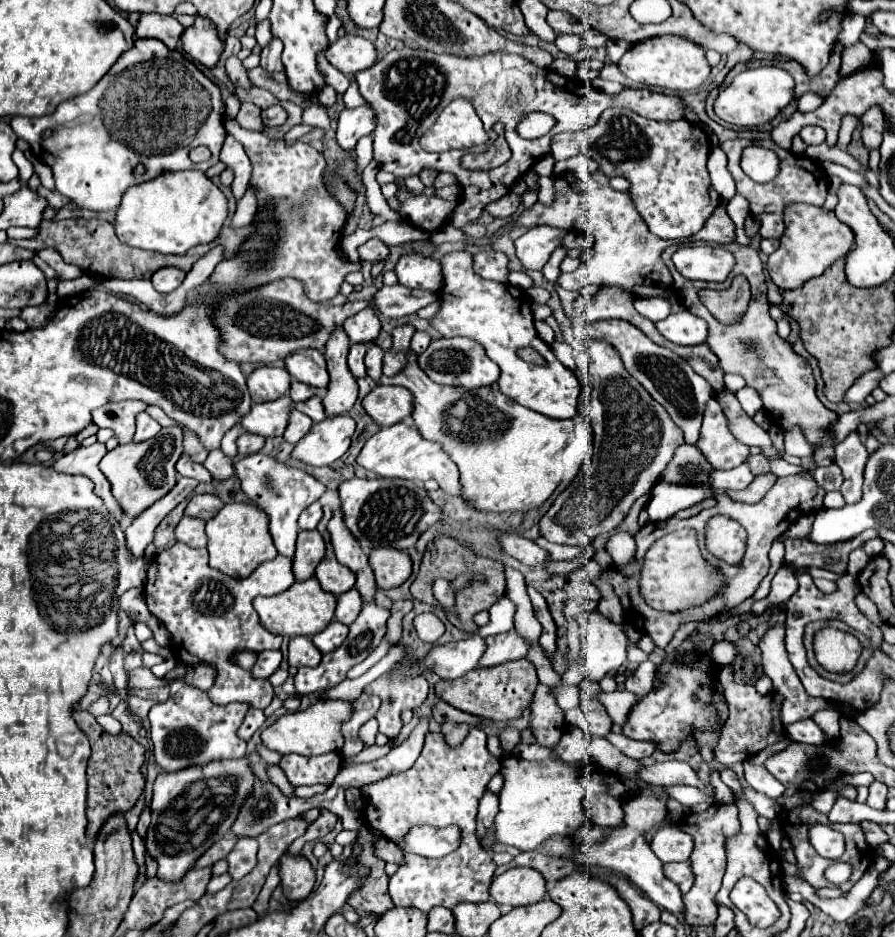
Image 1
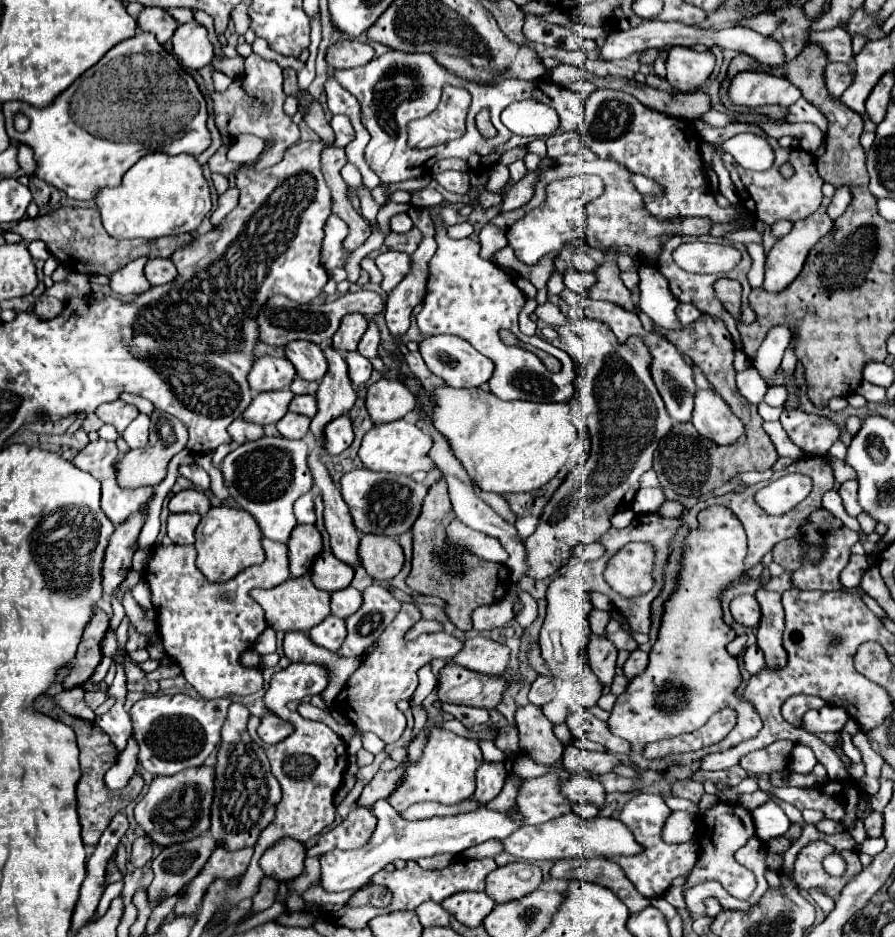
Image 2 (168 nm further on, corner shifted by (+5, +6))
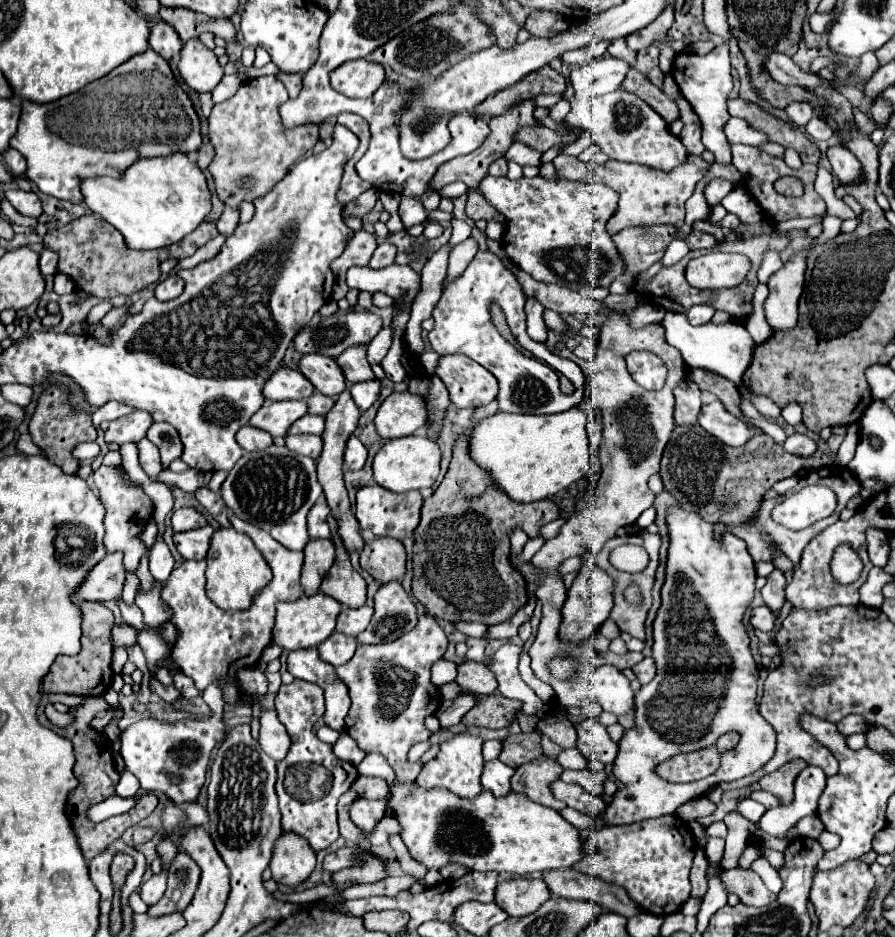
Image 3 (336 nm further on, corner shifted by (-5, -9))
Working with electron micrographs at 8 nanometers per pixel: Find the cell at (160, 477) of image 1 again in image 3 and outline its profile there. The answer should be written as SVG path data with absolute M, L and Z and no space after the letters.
M155 422L147 430L147 438L159 448L161 462L165 466L169 466L169 462L173 458L179 458L181 452L183 452L183 444L179 440L179 434L177 434L177 430L171 424L159 424L159 422Z

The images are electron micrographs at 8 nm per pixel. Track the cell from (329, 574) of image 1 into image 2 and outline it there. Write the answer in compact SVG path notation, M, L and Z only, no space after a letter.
M317 499L317 509L319 509L319 529L325 537L323 541L323 551L319 553L315 565L313 565L313 571L311 571L311 577L313 577L313 583L319 587L319 589L325 589L329 593L333 591L339 591L339 589L345 589L347 585L351 585L351 579L355 575L353 567L349 567L347 563L339 561L333 553L331 553L331 547L329 547L329 539L327 539L327 533L321 525L321 501Z

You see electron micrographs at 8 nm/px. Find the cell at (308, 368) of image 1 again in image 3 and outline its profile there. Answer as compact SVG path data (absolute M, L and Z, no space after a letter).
M305 354L299 362L299 370L315 386L315 390L325 396L339 396L347 386L343 370L335 362L335 358L321 354Z

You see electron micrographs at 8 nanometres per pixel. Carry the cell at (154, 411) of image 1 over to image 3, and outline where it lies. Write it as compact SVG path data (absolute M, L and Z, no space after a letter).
M111 400L111 402L107 402L107 404L103 404L101 408L95 410L95 414L93 414L93 424L99 426L103 420L109 420L109 422L111 422L111 420L117 420L119 416L125 416L125 414L129 414L129 412L133 412L131 406Z

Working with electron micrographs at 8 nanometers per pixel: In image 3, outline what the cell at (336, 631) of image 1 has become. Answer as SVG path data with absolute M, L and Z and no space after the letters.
M333 632L325 642L321 642L317 646L319 656L329 662L331 666L341 666L345 662L349 662L357 650L357 642L353 636L343 636L339 632Z

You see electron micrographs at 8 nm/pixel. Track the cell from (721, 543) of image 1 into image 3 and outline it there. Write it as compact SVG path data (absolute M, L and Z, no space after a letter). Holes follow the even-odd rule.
M671 506L667 508L667 528L669 528L669 550L667 550L667 566L665 566L665 584L661 588L661 608L657 612L657 618L653 622L653 658L655 658L655 666L657 666L657 676L641 686L641 690L637 692L635 696L635 728L625 732L623 740L619 742L619 752L617 752L617 758L615 758L615 764L613 764L613 774L619 782L623 782L623 788L615 792L611 804L605 808L603 816L601 816L601 822L603 824L609 824L609 826L619 826L619 824L633 824L633 822L641 822L641 820L647 820L647 818L657 818L657 816L665 816L665 814L675 814L675 810L699 796L705 796L705 792L713 790L719 782L733 782L733 780L739 780L743 776L749 776L753 772L757 772L759 768L763 768L763 764L773 756L775 752L775 730L771 728L771 724L767 724L767 720L763 720L763 716L759 714L759 708L757 708L757 682L759 682L759 666L751 654L751 648L749 648L749 634L747 634L747 628L743 626L743 616L745 616L745 610L749 608L753 596L755 596L755 562L753 558L749 556L747 552L747 544L745 540L737 538L735 534L731 532L721 532L721 538L715 540L715 526L705 522L701 516L697 516L695 512L687 512L683 510L681 506ZM679 666L693 666L693 670L685 668L685 672L679 672ZM727 732L737 732L741 736L739 744L727 752L721 754L721 764L719 768L703 778L703 780L697 780L697 782L689 782L689 784L673 784L673 782L667 782L667 780L661 780L655 772L657 764L677 756L677 754L687 754L687 752L695 752L695 750L703 750L703 748L709 748L709 746L715 746L717 744L717 738L727 734Z

